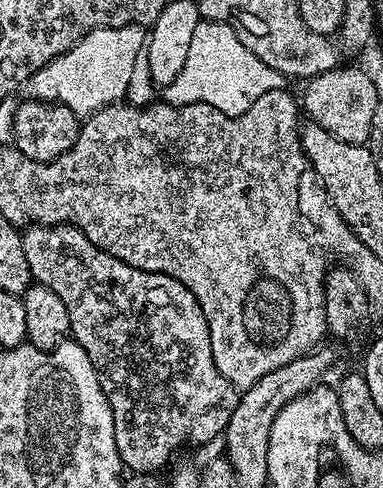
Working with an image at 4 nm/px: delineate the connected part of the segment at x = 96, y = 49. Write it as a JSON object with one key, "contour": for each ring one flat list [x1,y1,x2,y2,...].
{"contour":[[104,26,92,30,79,44,63,52,63,56,32,74,27,83,28,97,65,105,78,116,88,116,104,106,120,103,133,82,133,73,146,45,146,31,139,26]]}

